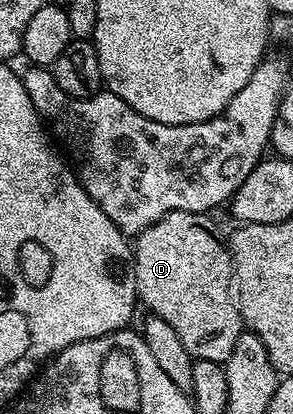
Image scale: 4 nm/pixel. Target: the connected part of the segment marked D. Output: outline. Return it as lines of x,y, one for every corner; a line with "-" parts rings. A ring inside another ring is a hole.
178,210
158,218
134,240
134,263
136,266
136,295
139,303
148,307
151,315
170,322
178,334
182,346
192,355
193,361
209,360
223,364
234,350
242,331
240,306
233,295
234,269
232,249
226,243
226,236
220,233
218,225
207,212
187,212

